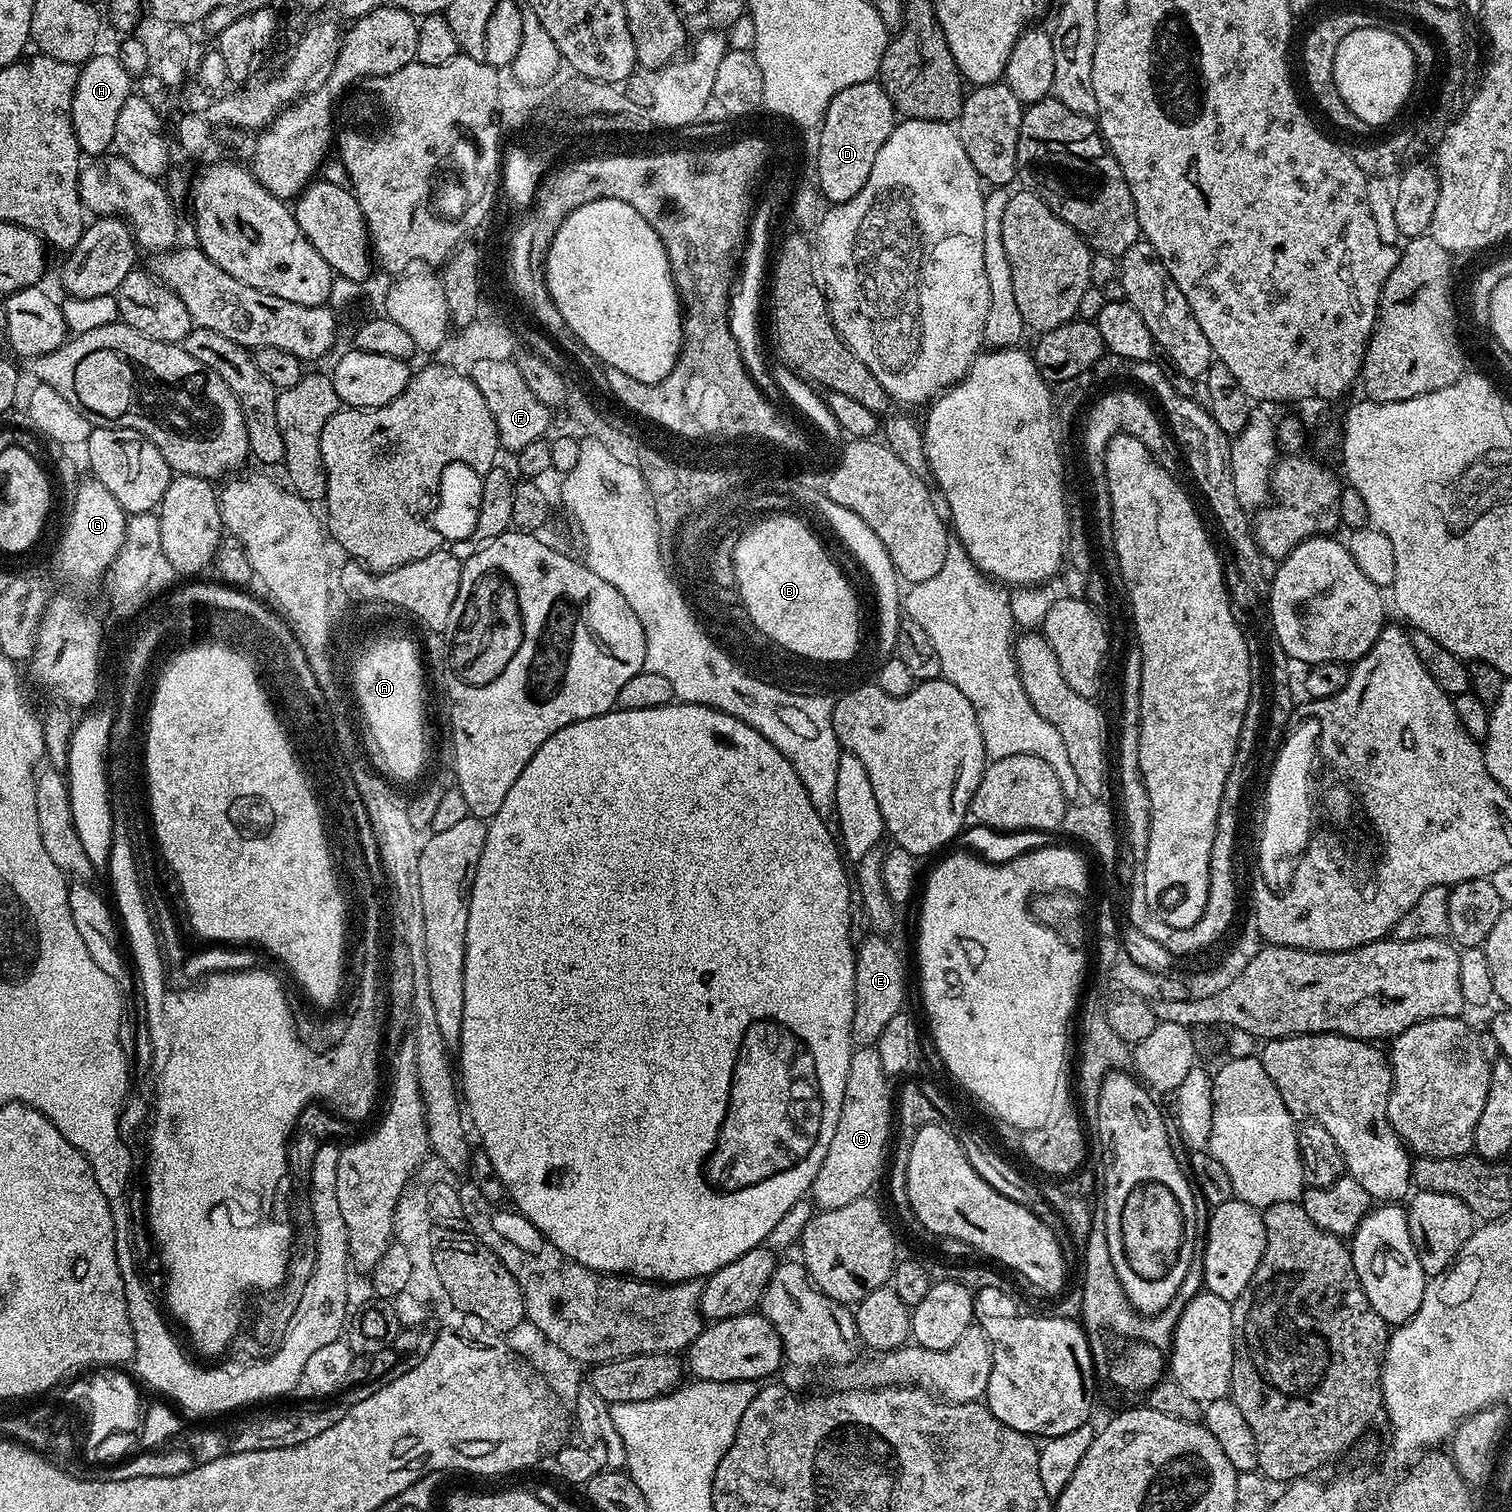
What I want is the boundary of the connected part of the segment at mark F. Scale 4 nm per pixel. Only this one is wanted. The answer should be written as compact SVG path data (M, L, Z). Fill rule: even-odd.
M483 359L474 362L470 369L470 375L474 386L486 398L486 406L490 406L490 414L494 414L494 422L498 426L498 438L501 449L510 450L515 454L527 446L530 442L538 442L549 435L548 423L552 416L548 408L536 397L537 389L527 384L518 370L518 366L510 361L498 361L497 359Z

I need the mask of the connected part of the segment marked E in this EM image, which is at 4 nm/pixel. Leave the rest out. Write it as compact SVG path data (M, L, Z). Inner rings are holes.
M871 934L857 945L855 962L855 1006L851 1040L855 1047L873 1047L886 1024L903 1009L906 970L895 948L883 935Z

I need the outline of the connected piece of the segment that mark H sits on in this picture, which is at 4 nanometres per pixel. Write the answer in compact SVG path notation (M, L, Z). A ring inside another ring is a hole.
M97 54L79 65L78 82L74 86L72 103L72 125L78 138L81 153L88 158L99 158L112 148L114 126L118 126L118 114L126 106L126 98L133 95L133 77L122 66L119 55Z

